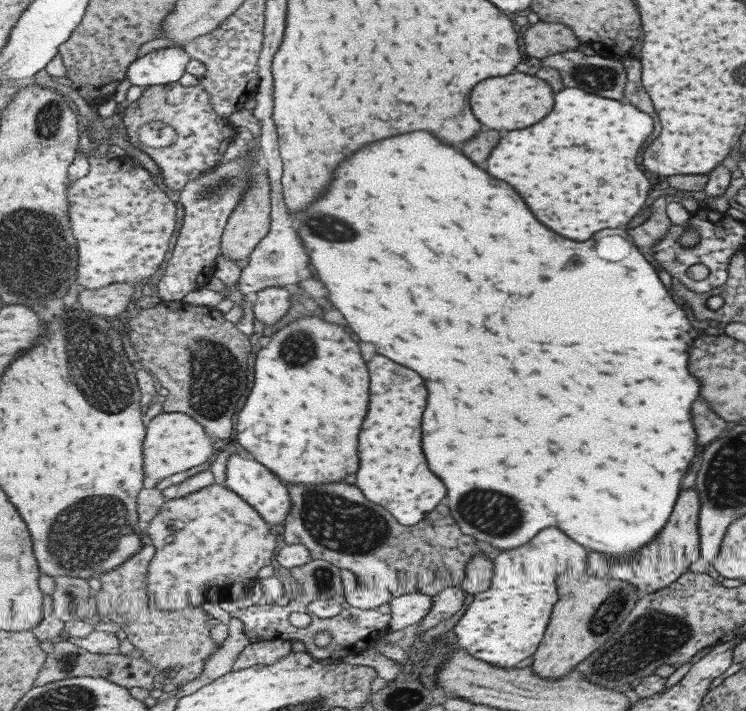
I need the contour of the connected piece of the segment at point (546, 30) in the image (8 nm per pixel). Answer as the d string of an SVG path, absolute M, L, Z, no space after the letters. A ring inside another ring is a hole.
M539 20L530 25L524 33L524 43L529 56L537 56L538 59L561 53L569 49L577 49L579 45L585 45L583 40L573 32L573 28L565 24L551 24Z

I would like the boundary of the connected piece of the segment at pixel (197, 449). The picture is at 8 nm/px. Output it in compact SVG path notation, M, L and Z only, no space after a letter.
M162 412L148 421L147 440L143 452L145 487L155 488L165 478L201 466L213 456L213 436L207 433L203 423L190 414Z

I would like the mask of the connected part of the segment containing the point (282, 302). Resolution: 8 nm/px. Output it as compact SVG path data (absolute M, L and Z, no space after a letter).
M281 286L265 288L257 293L254 313L256 318L263 324L275 326L283 316L291 310L292 295Z

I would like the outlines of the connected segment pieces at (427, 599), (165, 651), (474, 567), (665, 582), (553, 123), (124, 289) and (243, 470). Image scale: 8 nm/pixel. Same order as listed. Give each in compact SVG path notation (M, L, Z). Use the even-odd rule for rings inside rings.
M405 594L395 597L390 603L392 620L388 632L398 632L413 624L421 623L431 612L434 598L425 594Z
M146 542L125 564L99 576L101 590L96 594L97 615L101 618L112 615L115 621L110 622L119 625L134 650L141 652L141 658L151 662L157 669L167 671L173 682L184 685L201 676L201 672L205 670L205 662L221 646L217 646L209 635L212 627L207 621L212 615L206 610L200 607L177 611L159 611L151 608L147 580L149 566L155 555L155 545ZM121 615L124 615L124 618L119 621Z
M484 546L481 554L475 554L471 558L471 564L467 567L467 578L462 582L463 591L471 596L487 592L491 588L491 578L494 577L494 560L488 557L490 547Z
M683 490L683 494L679 494L679 506L675 506L675 514L671 514L671 522L667 522L667 530L663 530L663 534L657 534L653 542L635 552L631 560L615 563L621 564L621 568L613 566L610 578L631 582L640 599L676 582L683 570L687 570L687 566L699 558L701 550L697 550L697 514L700 508L697 494L693 490Z
M582 88L559 92L555 110L543 122L521 132L509 132L487 160L487 172L515 186L545 226L551 226L557 234L577 242L585 242L605 228L627 226L647 207L645 204L649 205L647 198L653 186L653 180L649 180L637 164L645 142L655 132L653 118L633 104L589 92Z
M115 283L103 289L83 288L80 300L86 305L86 310L103 316L119 316L125 310L131 312L135 288L127 283Z
M230 456L227 462L227 480L225 486L234 490L241 498L246 499L255 510L262 514L262 517L273 526L281 526L285 524L285 520L291 514L292 502L288 485L279 476L275 476L275 472L265 468L258 460L251 458L243 458Z

